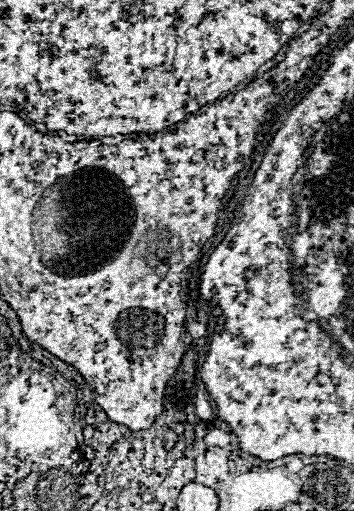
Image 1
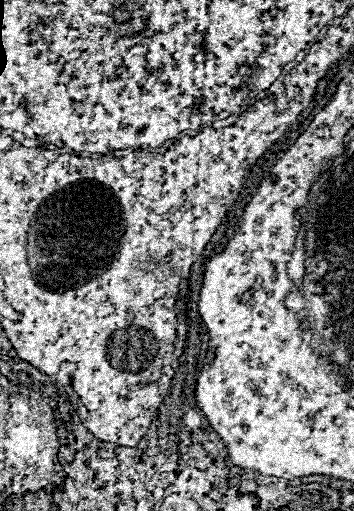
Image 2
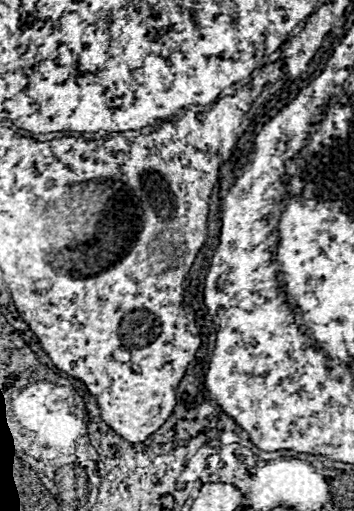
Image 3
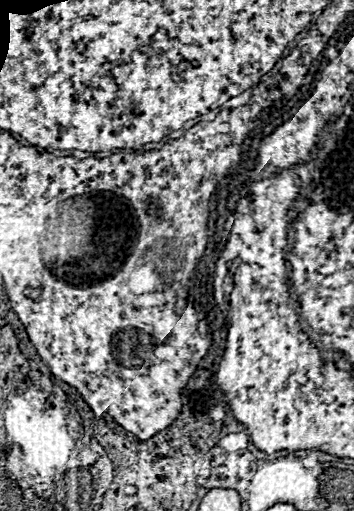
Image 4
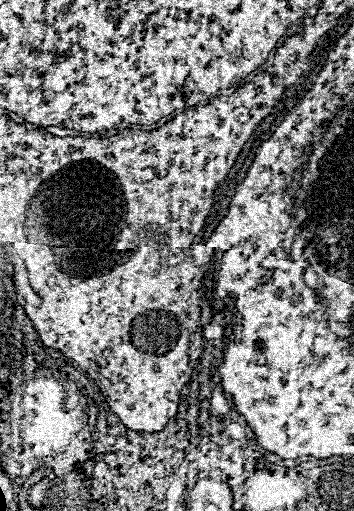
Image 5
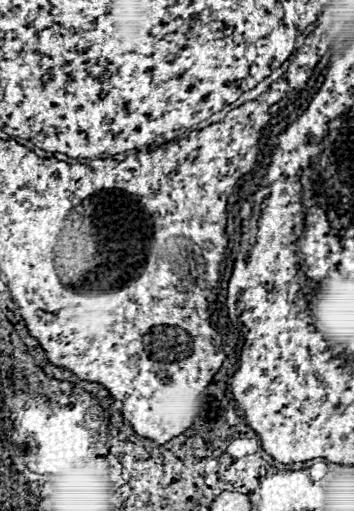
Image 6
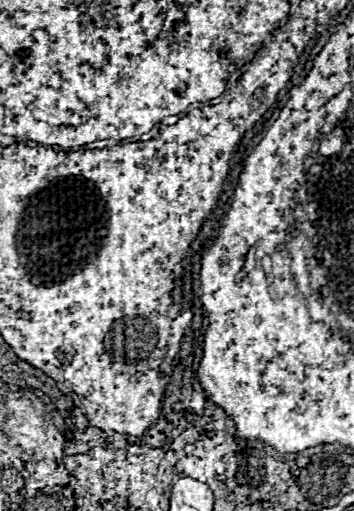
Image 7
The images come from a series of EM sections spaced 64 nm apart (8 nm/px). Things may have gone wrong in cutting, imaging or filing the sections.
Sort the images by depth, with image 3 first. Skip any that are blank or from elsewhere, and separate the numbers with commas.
3, 4, 6, 1, 5, 2, 7

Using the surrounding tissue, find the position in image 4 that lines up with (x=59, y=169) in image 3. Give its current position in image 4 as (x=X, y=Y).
(x=64, y=184)

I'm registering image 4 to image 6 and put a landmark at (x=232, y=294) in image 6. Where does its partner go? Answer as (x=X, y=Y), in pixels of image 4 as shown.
(x=221, y=273)

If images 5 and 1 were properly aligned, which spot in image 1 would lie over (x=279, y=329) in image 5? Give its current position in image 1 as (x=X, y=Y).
(x=266, y=326)

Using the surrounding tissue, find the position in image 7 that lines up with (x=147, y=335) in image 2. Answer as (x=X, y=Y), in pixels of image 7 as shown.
(x=143, y=322)

